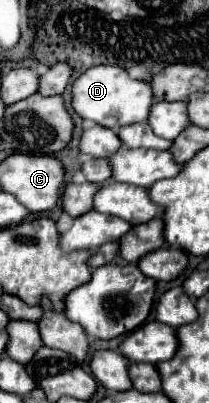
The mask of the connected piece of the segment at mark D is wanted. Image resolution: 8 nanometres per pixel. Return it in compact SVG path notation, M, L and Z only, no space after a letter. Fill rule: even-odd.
M91 66L71 84L71 108L81 118L93 120L115 132L119 126L145 122L151 104L153 94L149 82L129 78L129 74L119 66Z

